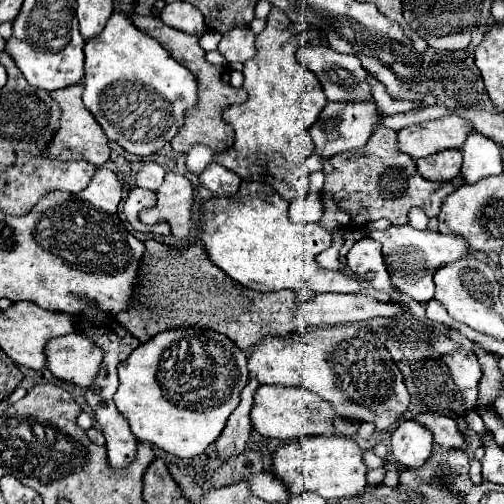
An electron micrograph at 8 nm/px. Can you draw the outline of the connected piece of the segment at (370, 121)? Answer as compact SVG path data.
M369 101L367 105L359 105L359 103L327 103L323 113L319 115L319 121L313 125L315 153L329 159L335 153L361 147L371 137L375 125L379 125L379 115L377 115L377 109L375 109L373 101Z

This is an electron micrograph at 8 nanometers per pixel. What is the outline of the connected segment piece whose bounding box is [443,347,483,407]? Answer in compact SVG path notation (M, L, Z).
M459 349L453 353L443 355L443 361L447 363L455 385L459 387L459 391L465 397L465 403L469 407L477 407L477 385L483 377L481 371L481 363L477 359L477 355L471 349Z

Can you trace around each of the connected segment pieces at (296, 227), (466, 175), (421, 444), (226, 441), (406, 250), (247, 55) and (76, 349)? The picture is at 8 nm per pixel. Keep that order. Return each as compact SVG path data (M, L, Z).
M245 181L245 195L217 197L203 203L201 239L205 243L211 261L223 269L233 281L253 291L281 291L281 289L311 289L311 291L335 291L335 293L363 293L365 281L345 275L341 271L329 271L319 267L315 257L329 249L331 233L321 223L293 223L289 217L289 201L285 201L269 183Z
M471 133L461 153L463 153L463 167L459 179L465 185L473 185L475 181L487 175L497 175L503 171L501 147L497 147L491 139L483 137L481 133Z
M403 421L391 437L393 459L405 467L419 467L433 451L433 433L419 421Z
M251 378L245 389L241 391L241 401L237 405L237 409L229 415L229 421L221 433L221 437L215 441L217 445L217 455L219 459L229 459L237 453L243 451L249 433L251 433L251 407L253 407L253 393L257 389L257 380Z
M389 225L385 231L373 231L371 237L383 245L383 259L389 267L391 283L419 303L429 301L435 293L435 285L431 281L435 269L439 265L445 265L445 261L457 261L463 257L463 251L469 251L469 245L463 241L463 237L451 237L429 229L419 231L411 225Z
M235 27L227 31L219 43L219 53L229 63L245 63L255 57L255 33L249 27Z
M81 331L47 343L47 369L57 379L89 387L95 381L101 361L101 347Z

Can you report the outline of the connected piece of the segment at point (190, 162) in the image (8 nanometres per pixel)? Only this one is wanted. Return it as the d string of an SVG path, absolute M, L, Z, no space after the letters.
M195 145L195 149L189 149L189 153L187 153L187 161L185 161L187 171L195 173L195 175L203 173L207 169L207 165L215 163L215 155L217 155L217 151L209 149L207 145Z

